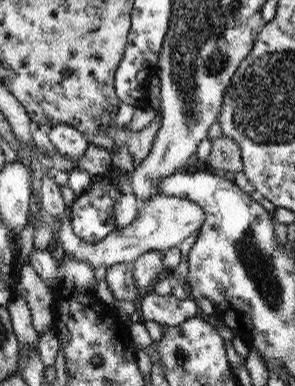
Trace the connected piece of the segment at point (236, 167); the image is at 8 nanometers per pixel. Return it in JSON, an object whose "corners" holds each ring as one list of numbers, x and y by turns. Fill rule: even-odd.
{"corners":[[221,135,212,141,208,160,210,168,214,167,216,173,240,172,243,170,241,150,232,138]]}

